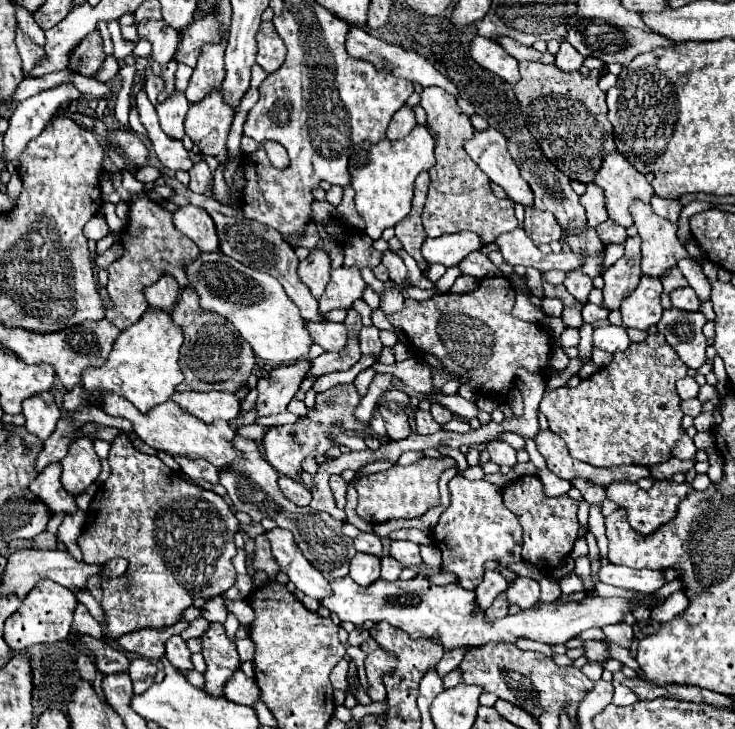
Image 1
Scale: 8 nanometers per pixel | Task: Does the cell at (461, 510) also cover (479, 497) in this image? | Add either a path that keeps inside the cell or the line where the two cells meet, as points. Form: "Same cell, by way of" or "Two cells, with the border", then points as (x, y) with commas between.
Same cell, by way of (469, 503)

